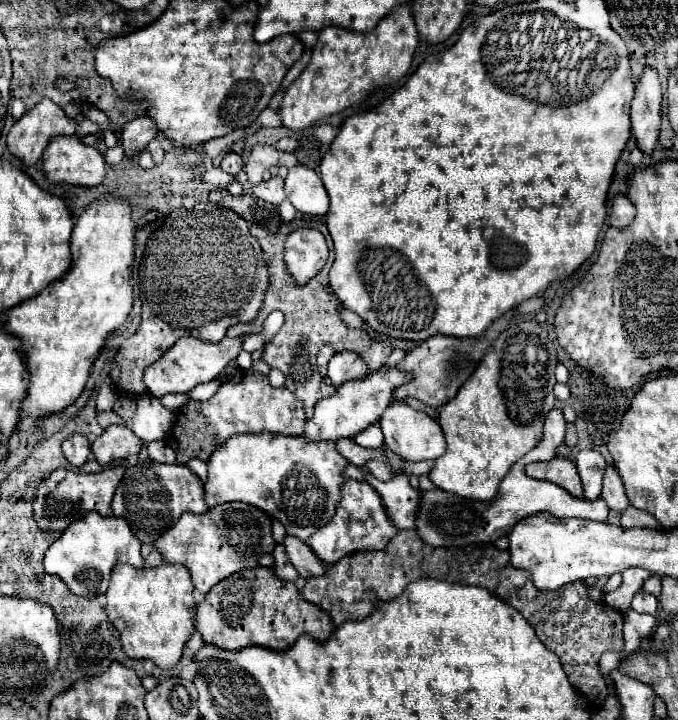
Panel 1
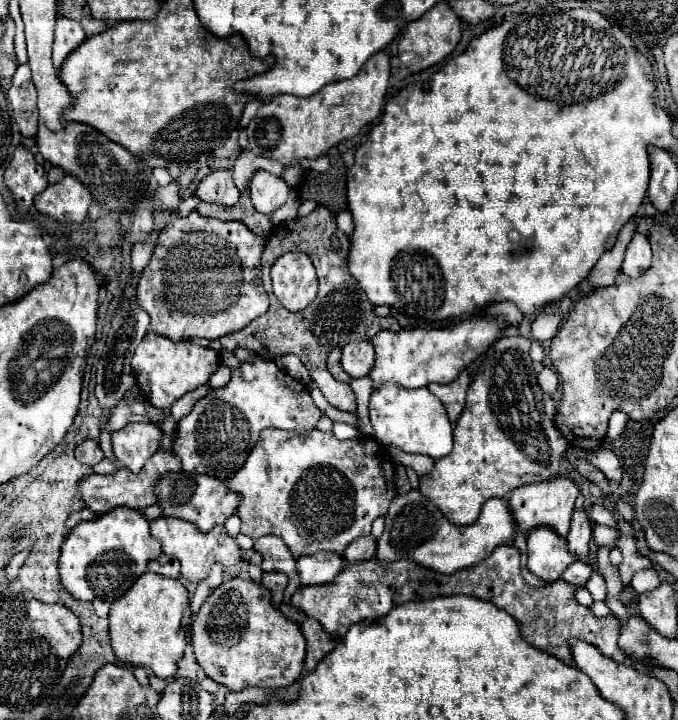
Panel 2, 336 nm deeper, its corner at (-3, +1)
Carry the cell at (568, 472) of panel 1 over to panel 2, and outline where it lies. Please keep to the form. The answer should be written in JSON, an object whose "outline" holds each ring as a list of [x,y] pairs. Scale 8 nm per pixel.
{"outline":[[[557,475],[557,477],[551,477],[549,481],[521,485],[521,489],[515,489],[509,495],[509,507],[513,511],[517,525],[519,525],[519,531],[531,531],[533,527],[549,525],[561,537],[567,537],[577,495],[579,495],[579,485],[569,475]]]}

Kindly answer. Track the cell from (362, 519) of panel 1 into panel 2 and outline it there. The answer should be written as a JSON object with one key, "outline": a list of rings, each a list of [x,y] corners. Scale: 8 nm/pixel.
{"outline":[[[315,553],[297,559],[297,571],[303,585],[321,585],[335,581],[343,567],[345,559],[343,555],[337,557],[337,553]]]}

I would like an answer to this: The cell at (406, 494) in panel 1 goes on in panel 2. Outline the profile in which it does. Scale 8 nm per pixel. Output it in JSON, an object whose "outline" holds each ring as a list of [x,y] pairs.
{"outline":[[[369,535],[369,537],[359,537],[357,541],[353,541],[353,545],[349,545],[349,549],[345,549],[343,557],[351,563],[357,563],[357,561],[373,559],[375,551],[377,551],[377,539],[373,535]]]}

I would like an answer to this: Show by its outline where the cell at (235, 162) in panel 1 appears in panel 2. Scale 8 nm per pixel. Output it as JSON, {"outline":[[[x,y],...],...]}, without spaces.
{"outline":[[[215,169],[209,173],[195,189],[205,203],[221,203],[221,205],[235,205],[241,197],[239,189],[233,185],[231,169]]]}

